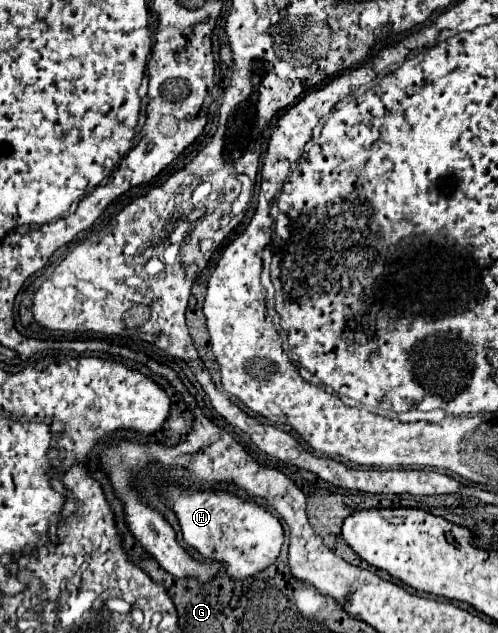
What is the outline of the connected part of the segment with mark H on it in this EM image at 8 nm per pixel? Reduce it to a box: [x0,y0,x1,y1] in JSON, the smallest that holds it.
[166,482,284,580]

